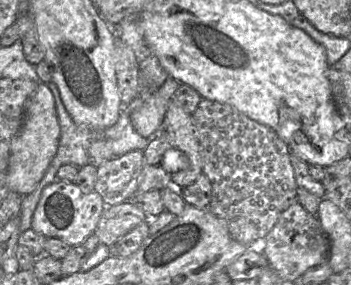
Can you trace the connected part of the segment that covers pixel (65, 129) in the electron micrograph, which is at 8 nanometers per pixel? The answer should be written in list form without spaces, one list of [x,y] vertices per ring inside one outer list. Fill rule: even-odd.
[[[50,82],[47,86],[52,92],[55,100],[56,112],[60,125],[60,140],[57,152],[42,180],[39,182],[39,189],[44,189],[46,186],[56,181],[57,172],[63,165],[73,165],[78,168],[82,168],[86,165],[99,167],[105,161],[117,159],[131,151],[144,151],[147,148],[151,138],[141,136],[134,129],[130,119],[130,115],[142,106],[144,100],[141,97],[137,97],[129,105],[123,105],[123,110],[121,111],[119,120],[115,125],[104,131],[94,131],[74,122],[61,100],[60,92],[55,83]]]

